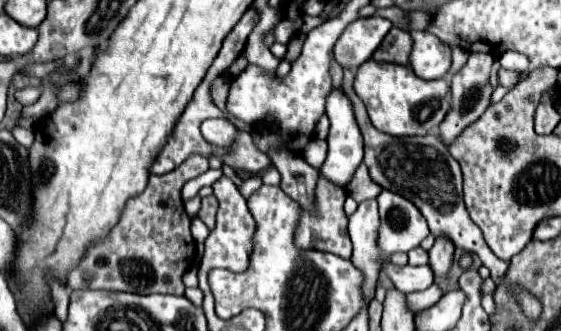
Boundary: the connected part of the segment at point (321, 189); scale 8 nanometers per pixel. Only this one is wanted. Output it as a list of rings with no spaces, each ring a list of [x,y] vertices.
[[[319,176],[315,186],[315,210],[303,210],[301,220],[297,222],[295,230],[295,246],[299,250],[321,250],[321,252],[333,252],[341,258],[351,258],[353,246],[347,234],[347,214],[343,212],[343,202],[347,194],[345,188],[333,184],[325,176]]]

